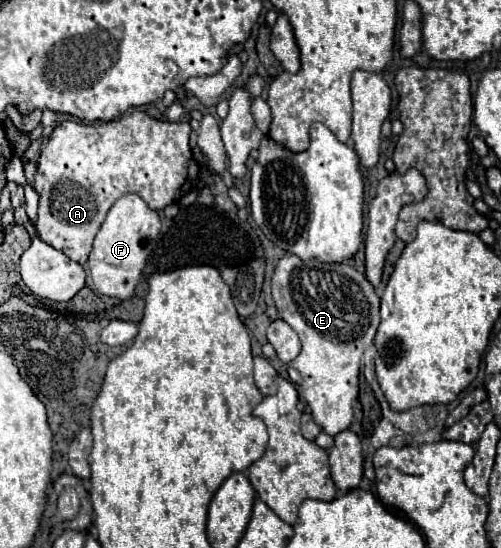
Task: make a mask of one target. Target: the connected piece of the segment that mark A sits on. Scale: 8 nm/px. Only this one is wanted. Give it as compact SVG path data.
M136 109L100 125L78 121L56 125L40 151L34 179L34 189L40 193L36 225L40 239L84 265L92 241L118 197L136 193L156 211L176 203L198 183L200 173L190 149L190 131L186 121L158 121Z

